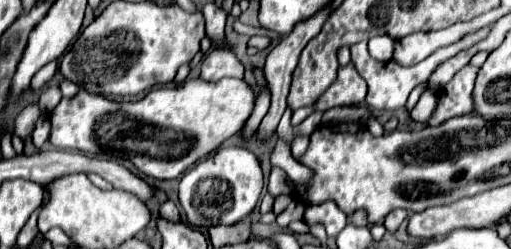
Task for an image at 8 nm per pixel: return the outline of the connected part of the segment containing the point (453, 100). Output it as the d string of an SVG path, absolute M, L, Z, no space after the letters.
M465 65L461 71L457 71L455 77L439 91L437 107L433 115L425 121L425 125L435 127L435 125L449 121L451 117L473 113L475 105L473 105L471 93L473 93L477 73L479 73L479 67L475 65Z

